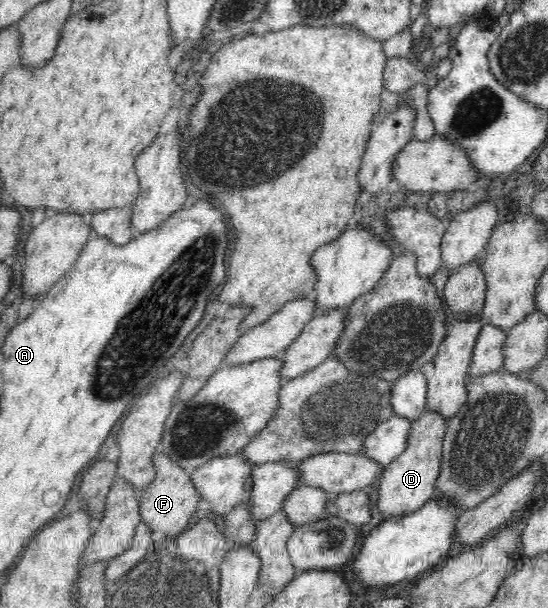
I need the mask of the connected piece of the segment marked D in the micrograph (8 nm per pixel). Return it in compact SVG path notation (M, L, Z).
M426 410L414 421L411 433L407 436L407 448L392 463L386 465L381 475L380 489L378 489L380 501L376 503L376 507L378 507L380 513L384 513L389 518L397 517L398 515L413 514L426 501L432 500L432 497L435 497L439 467L443 460L443 439L445 438L447 421L448 418L440 417L438 413L431 413L431 410Z

